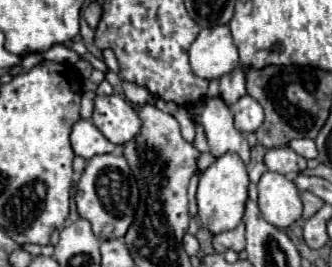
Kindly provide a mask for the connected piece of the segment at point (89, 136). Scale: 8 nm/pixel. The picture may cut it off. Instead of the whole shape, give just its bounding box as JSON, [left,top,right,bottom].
[71,119,115,159]

